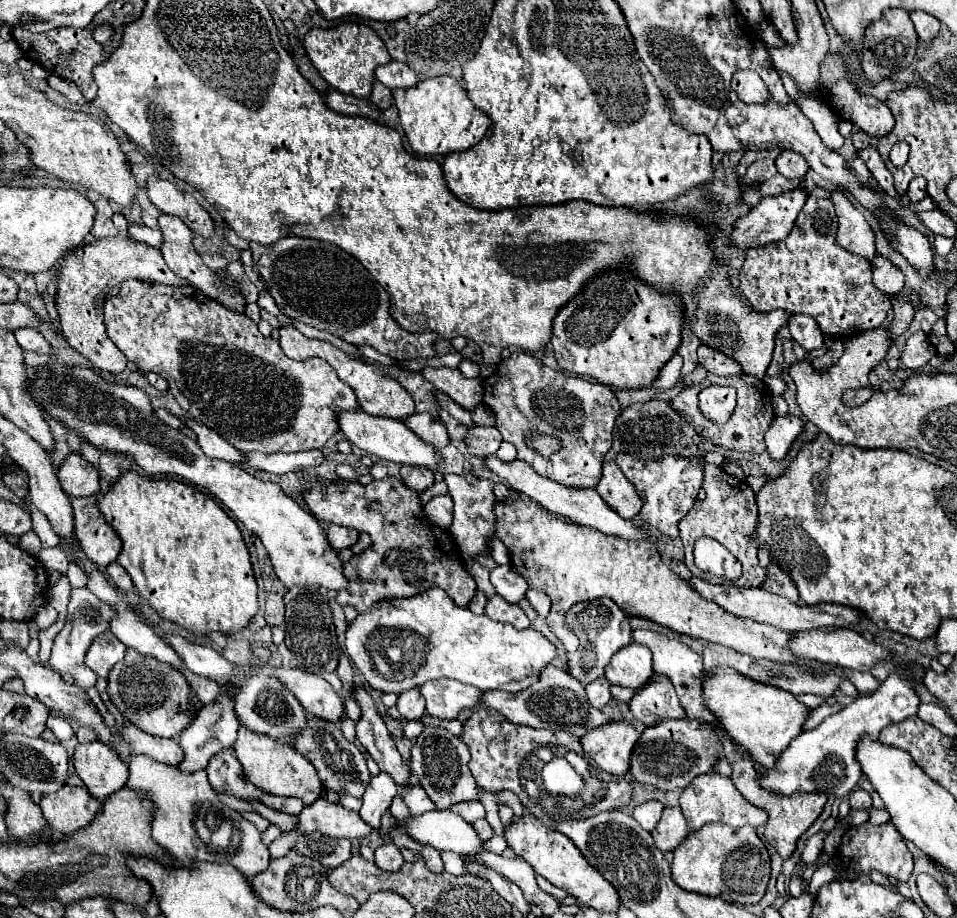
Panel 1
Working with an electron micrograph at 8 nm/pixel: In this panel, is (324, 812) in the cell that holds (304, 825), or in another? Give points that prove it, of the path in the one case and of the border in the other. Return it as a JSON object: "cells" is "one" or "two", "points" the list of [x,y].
{"cells":"one","points":[[314,812]]}

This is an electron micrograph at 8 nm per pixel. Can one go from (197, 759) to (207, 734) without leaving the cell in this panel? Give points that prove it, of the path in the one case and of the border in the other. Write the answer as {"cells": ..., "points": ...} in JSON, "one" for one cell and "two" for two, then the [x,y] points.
{"cells":"one","points":[[191,745]]}

